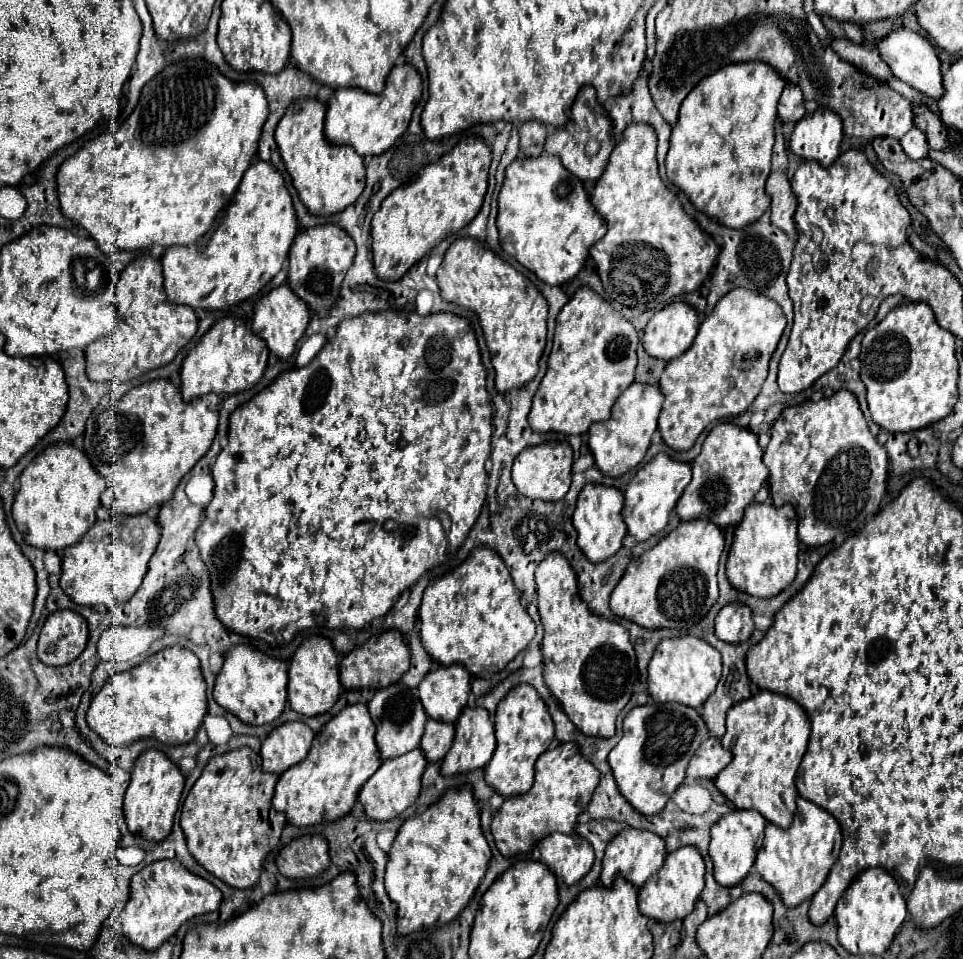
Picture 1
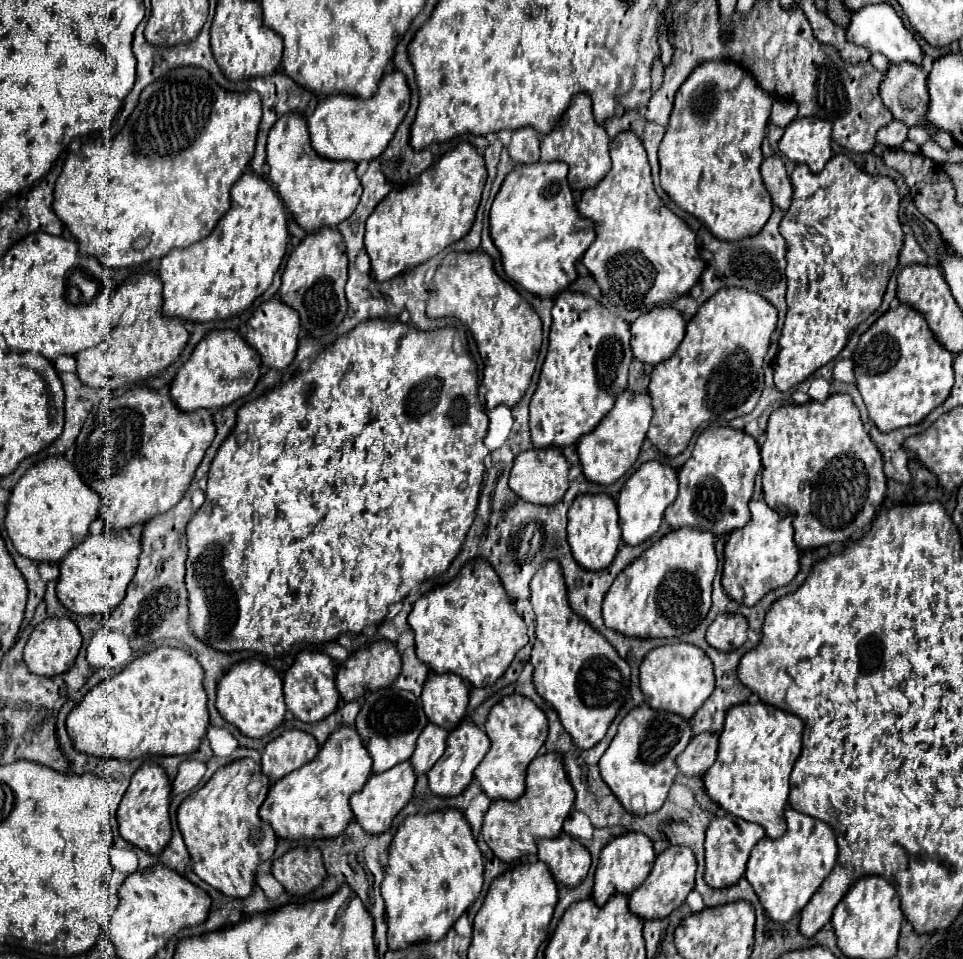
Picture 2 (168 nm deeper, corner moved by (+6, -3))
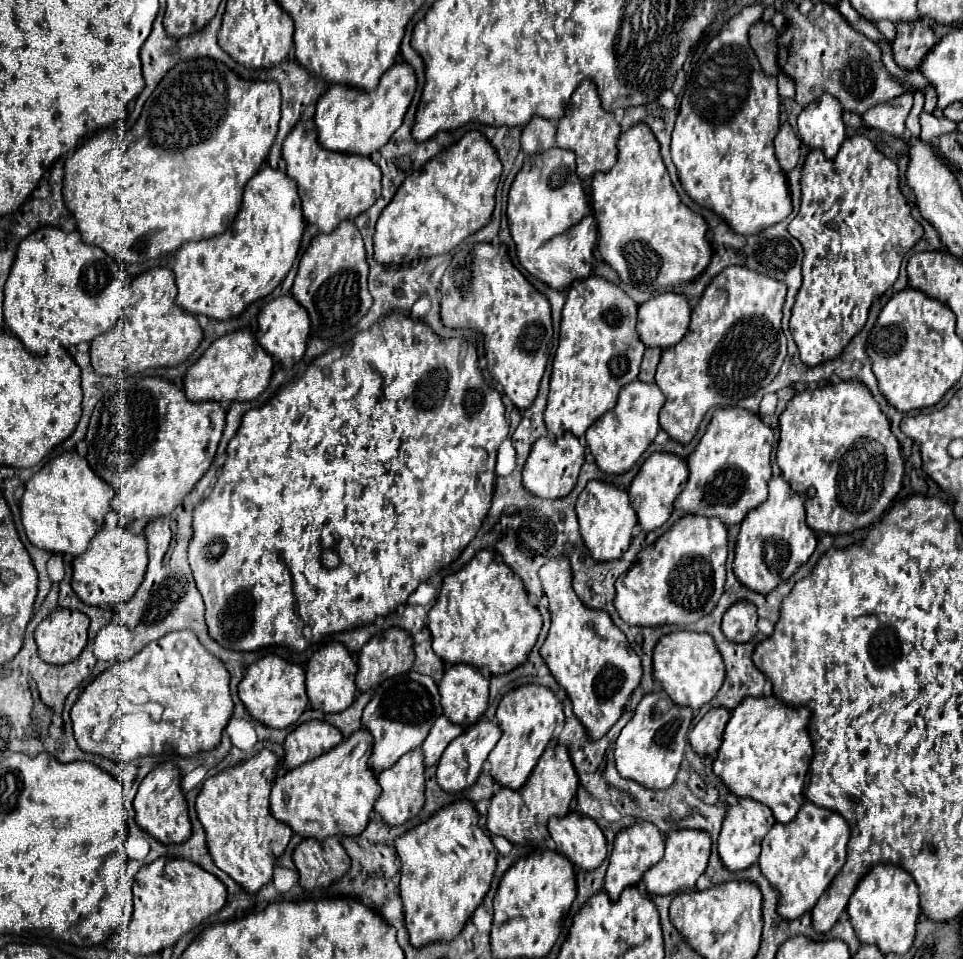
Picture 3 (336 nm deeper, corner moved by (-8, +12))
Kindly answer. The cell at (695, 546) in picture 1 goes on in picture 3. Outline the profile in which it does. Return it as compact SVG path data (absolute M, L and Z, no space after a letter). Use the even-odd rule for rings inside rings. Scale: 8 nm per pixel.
M686 515L674 523L654 545L638 553L632 567L616 581L614 607L620 613L622 621L638 627L660 627L660 625L690 625L700 617L708 615L720 595L724 593L726 583L726 559L728 559L728 529L722 521L700 515Z

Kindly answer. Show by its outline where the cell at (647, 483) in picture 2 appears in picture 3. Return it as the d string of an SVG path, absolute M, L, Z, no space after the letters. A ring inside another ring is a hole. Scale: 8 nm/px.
M666 451L652 453L644 461L644 465L640 467L638 475L634 477L634 481L628 489L630 503L638 515L638 523L644 531L652 531L670 519L672 509L674 509L674 501L682 493L686 481L688 481L688 465L682 457L678 457L674 453L666 453Z

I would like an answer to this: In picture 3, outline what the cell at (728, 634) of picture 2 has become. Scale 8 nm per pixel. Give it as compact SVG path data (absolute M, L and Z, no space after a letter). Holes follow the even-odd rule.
M736 601L722 617L722 631L726 639L734 643L748 643L758 633L756 621L756 605L748 601Z

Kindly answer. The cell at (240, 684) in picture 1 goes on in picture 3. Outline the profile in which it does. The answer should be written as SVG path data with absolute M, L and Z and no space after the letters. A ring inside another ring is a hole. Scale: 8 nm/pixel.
M266 655L254 661L254 665L246 667L246 673L238 683L238 697L256 721L262 721L268 727L278 729L288 727L298 721L298 717L304 713L308 705L304 689L304 669L294 663L288 663L280 655Z

